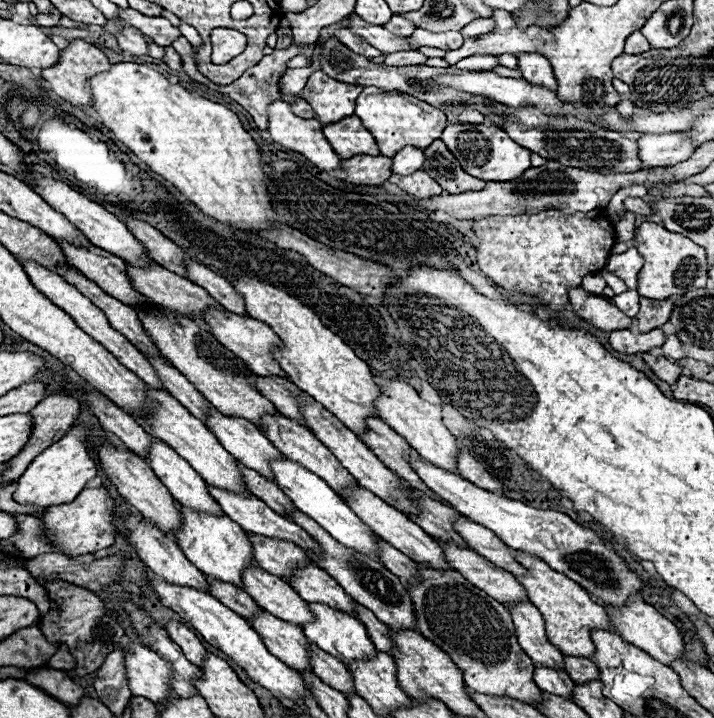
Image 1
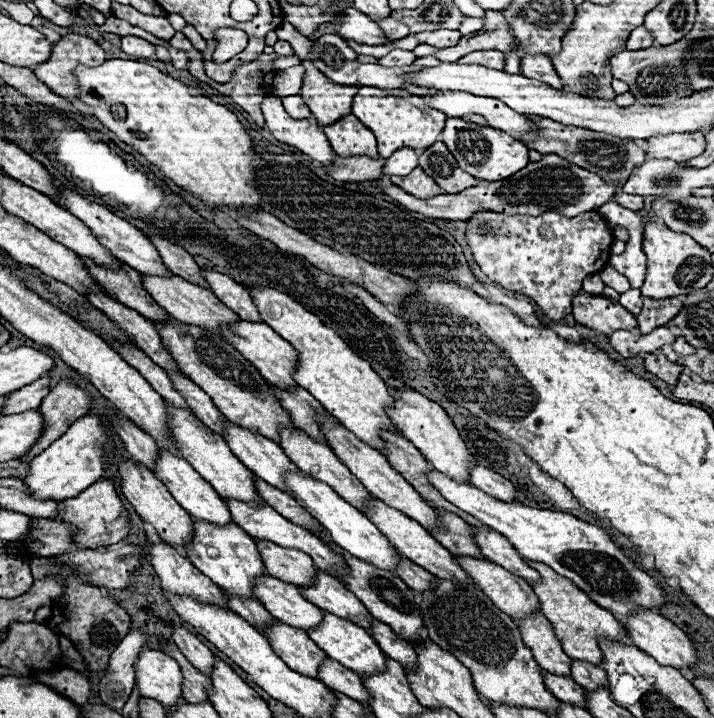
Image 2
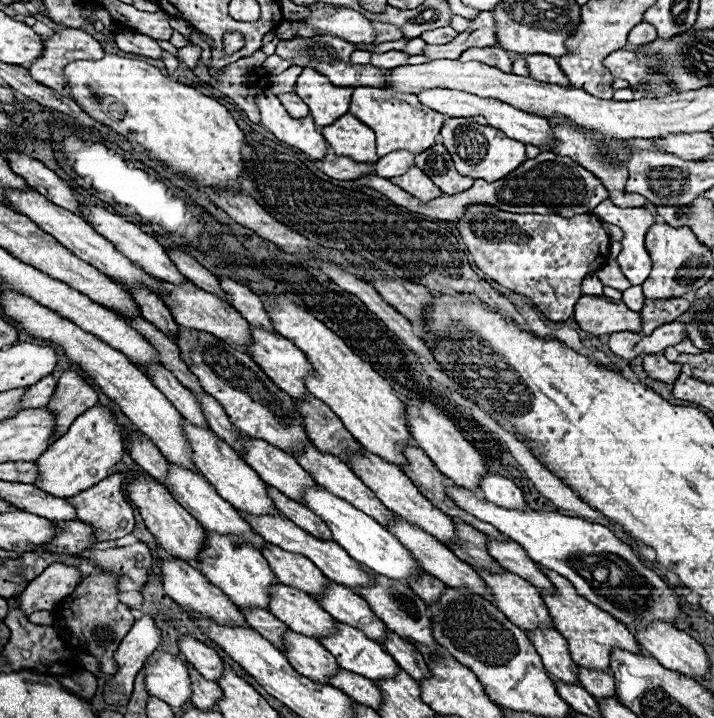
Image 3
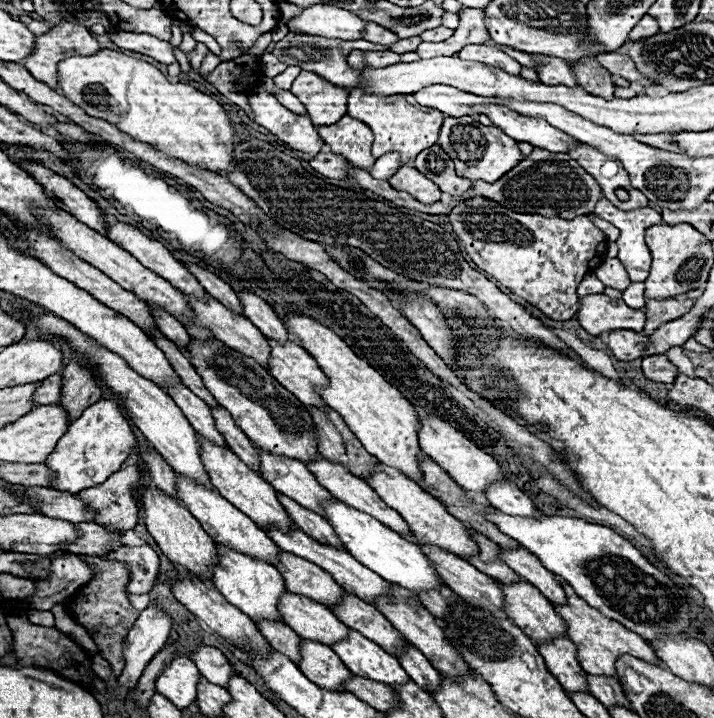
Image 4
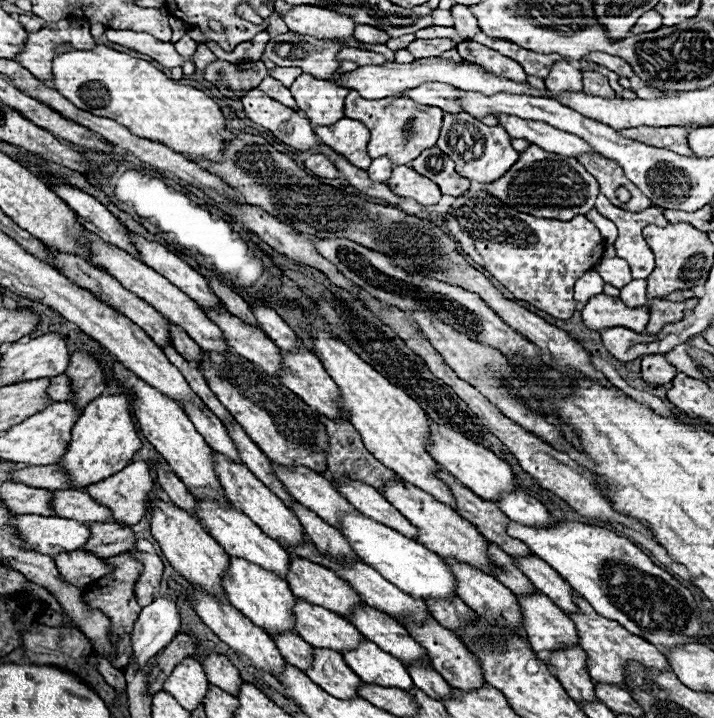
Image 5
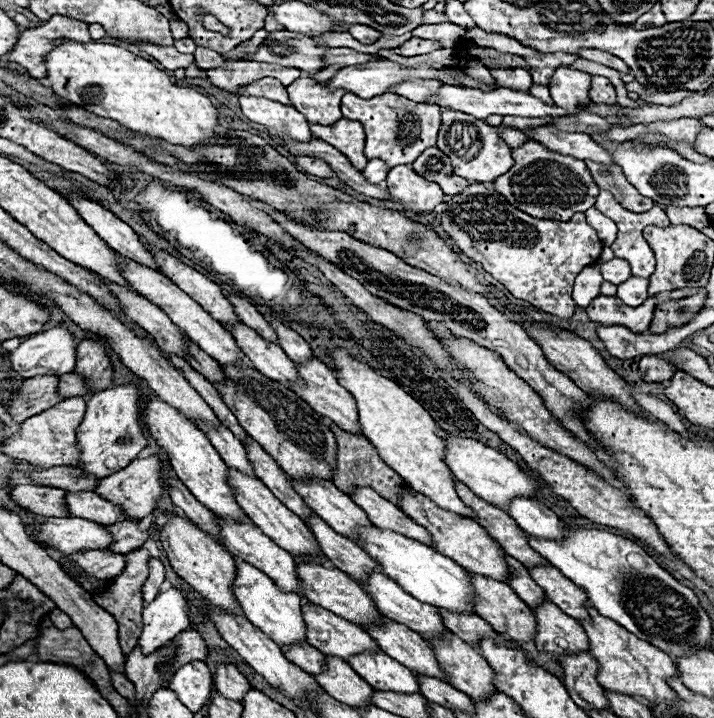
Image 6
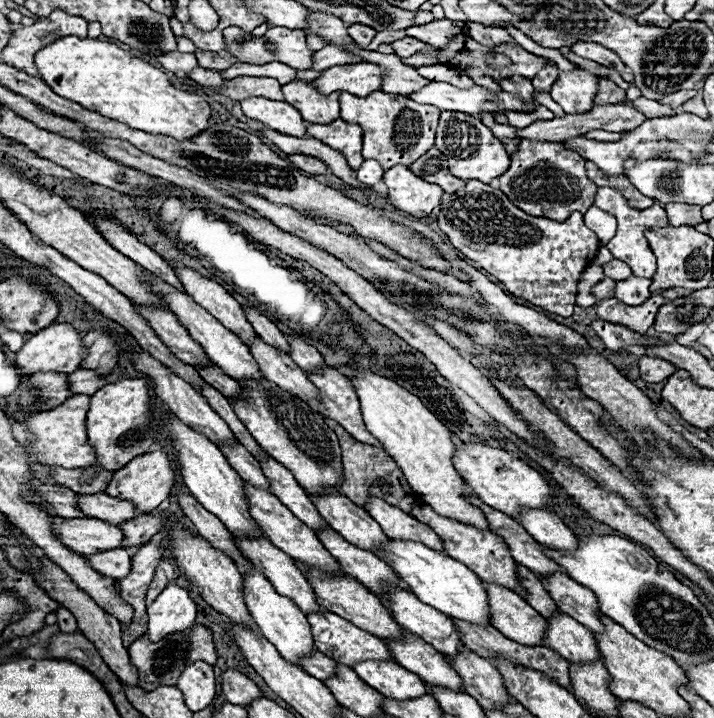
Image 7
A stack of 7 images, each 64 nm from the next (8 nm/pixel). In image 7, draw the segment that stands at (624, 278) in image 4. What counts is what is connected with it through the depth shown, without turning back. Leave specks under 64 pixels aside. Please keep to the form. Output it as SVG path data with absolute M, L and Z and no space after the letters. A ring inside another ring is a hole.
M612 260L612 262L608 262L606 266L604 266L604 274L608 276L608 278L612 278L612 280L622 280L622 278L628 278L628 276L632 276L632 270L628 268L628 264L624 264L622 260Z

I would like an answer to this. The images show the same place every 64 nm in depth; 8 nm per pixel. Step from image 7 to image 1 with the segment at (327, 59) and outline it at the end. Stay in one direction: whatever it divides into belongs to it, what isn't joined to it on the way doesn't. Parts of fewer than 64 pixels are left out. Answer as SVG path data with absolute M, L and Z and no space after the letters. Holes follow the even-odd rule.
M400 50L400 52L388 54L384 62L388 66L419 65L426 62L426 56L420 54L418 50Z

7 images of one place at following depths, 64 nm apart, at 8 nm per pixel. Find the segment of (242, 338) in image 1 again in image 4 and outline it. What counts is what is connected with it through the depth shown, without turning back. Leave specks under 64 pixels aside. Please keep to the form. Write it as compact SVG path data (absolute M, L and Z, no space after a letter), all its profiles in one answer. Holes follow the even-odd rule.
M268 340L272 346L270 356L270 374L284 384L302 404L330 410L328 404L322 400L322 396L316 392L318 388L324 388L328 384L326 374L318 368L318 362L298 344L276 344Z

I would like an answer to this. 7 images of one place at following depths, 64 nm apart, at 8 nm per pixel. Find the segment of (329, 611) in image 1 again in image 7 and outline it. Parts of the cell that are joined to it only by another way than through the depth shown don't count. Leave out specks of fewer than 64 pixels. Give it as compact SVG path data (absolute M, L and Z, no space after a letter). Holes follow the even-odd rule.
M366 660L354 664L356 674L374 690L394 700L412 700L426 694L426 684L396 662Z

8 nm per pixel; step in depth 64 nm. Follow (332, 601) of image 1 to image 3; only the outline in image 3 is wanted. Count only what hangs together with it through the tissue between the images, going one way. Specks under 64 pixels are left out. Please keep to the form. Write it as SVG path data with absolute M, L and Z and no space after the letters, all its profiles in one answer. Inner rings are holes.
M330 582L328 592L322 598L318 598L318 602L338 622L350 624L350 626L362 630L368 638L372 638L380 644L386 640L386 630L388 630L386 624L370 610L368 602L364 598L360 598L358 594L354 594L352 590Z

